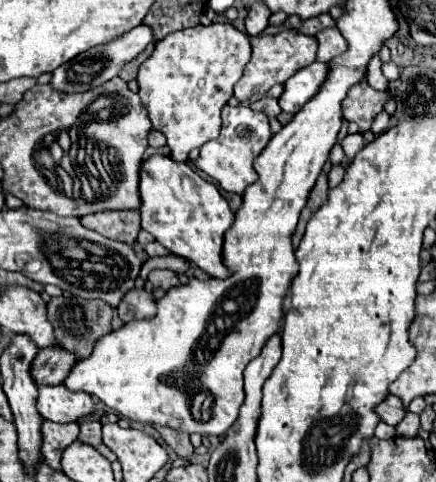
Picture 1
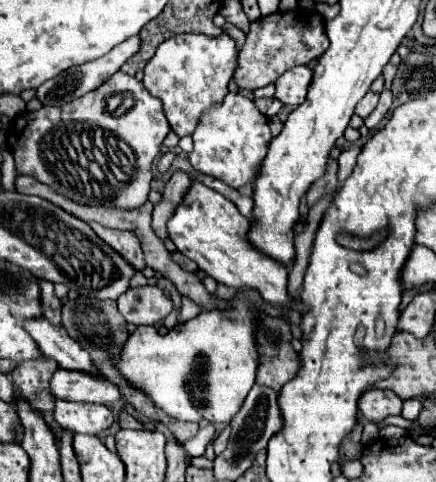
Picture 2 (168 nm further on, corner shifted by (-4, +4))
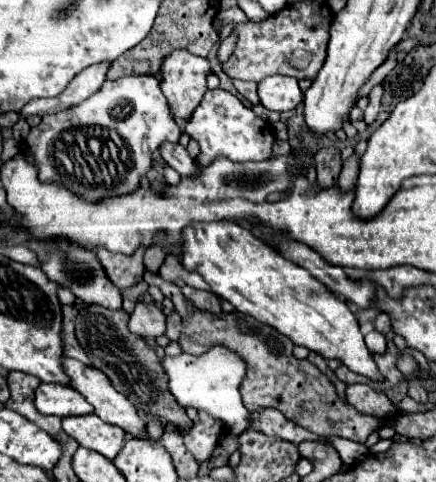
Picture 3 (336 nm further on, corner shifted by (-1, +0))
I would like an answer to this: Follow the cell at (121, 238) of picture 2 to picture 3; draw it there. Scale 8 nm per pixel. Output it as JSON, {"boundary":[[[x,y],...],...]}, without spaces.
{"boundary":[[[97,247],[97,257],[101,265],[105,267],[109,279],[117,283],[117,287],[123,291],[143,279],[143,247],[139,247],[133,255],[121,255],[121,253],[111,253],[105,247]]]}

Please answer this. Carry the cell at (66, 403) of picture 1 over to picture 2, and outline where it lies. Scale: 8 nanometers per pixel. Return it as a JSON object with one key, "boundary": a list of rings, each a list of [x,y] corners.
{"boundary":[[[56,401],[54,419],[72,433],[100,435],[114,423],[114,415],[106,405],[96,403],[72,403],[72,401]]]}

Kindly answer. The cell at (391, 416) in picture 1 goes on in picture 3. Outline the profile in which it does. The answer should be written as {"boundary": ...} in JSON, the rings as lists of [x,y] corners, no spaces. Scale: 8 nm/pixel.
{"boundary":[[[349,385],[347,401],[363,415],[389,419],[397,415],[397,407],[387,399],[385,393],[371,389],[369,385]]]}

